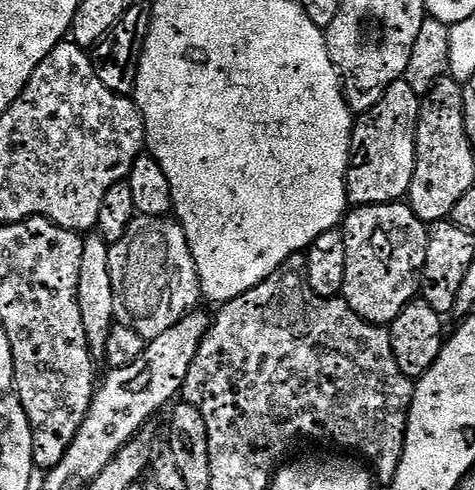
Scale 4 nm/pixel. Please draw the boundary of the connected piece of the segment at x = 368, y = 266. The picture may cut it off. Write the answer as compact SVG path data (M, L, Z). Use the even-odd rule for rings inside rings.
M407 209L399 219L399 227L371 227L367 239L371 243L355 243L347 247L345 281L341 296L366 322L394 324L398 315L408 310L407 302L416 298L427 252L428 224ZM378 239L387 239L387 247L378 247Z

